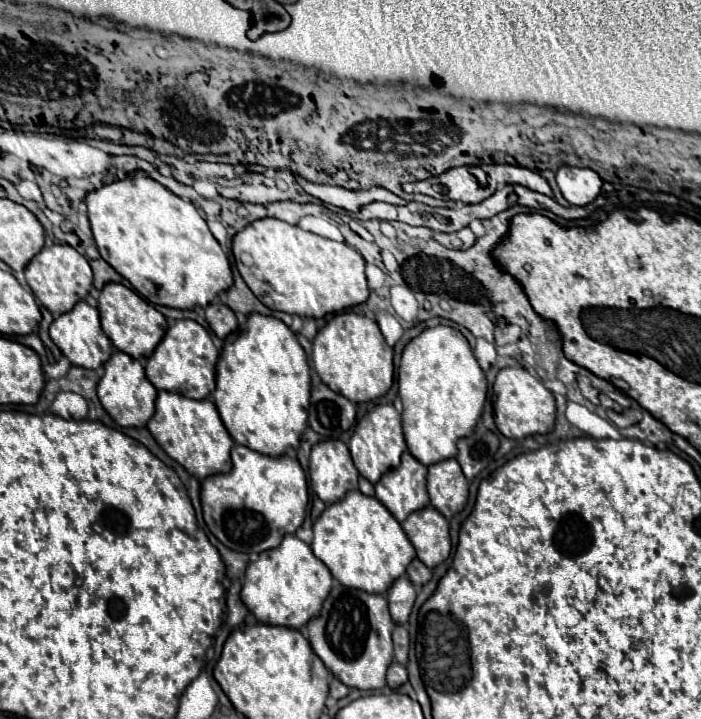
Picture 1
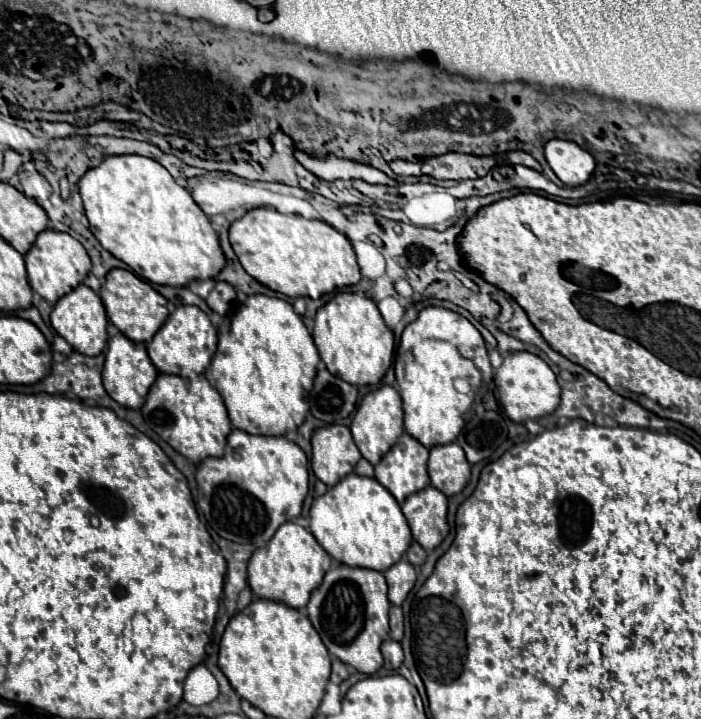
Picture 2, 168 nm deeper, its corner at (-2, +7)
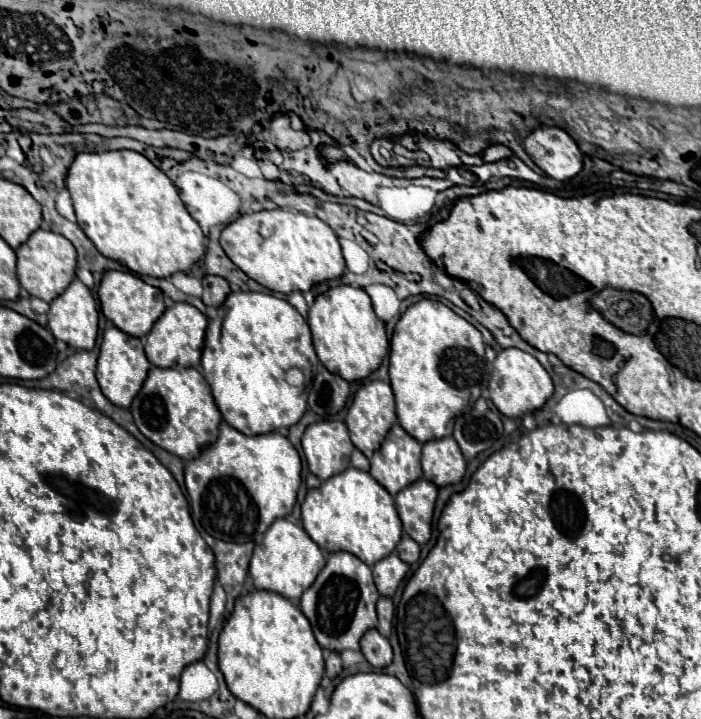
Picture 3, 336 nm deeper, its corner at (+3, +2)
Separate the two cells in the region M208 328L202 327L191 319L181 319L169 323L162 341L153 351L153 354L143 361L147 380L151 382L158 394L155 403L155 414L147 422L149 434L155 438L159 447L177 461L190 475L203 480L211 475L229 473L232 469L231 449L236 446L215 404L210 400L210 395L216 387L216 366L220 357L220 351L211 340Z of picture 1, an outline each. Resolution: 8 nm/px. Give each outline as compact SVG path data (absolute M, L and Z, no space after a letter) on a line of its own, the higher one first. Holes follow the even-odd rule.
M181 319L169 323L162 341L157 345L153 354L143 361L147 380L158 391L169 391L198 401L210 398L216 387L216 366L220 357L220 351L215 348L211 339L209 329L191 319Z
M158 391L155 414L146 428L159 447L197 480L229 473L232 469L230 453L236 444L210 398L198 401L169 391Z

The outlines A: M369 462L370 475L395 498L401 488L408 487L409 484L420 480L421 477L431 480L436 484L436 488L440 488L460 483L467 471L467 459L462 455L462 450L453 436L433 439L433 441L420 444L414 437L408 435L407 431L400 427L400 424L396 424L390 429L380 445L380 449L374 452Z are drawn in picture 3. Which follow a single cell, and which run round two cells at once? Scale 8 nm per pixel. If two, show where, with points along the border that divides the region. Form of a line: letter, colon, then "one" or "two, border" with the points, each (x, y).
A: two, border (423, 444), (420, 457), (422, 476)

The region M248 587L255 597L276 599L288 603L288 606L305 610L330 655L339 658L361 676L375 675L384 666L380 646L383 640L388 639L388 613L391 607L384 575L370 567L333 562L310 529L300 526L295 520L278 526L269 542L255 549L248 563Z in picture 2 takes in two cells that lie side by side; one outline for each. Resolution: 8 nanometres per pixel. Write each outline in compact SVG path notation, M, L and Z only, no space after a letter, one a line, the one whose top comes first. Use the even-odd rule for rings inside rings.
M296 521L278 526L273 537L265 546L256 548L248 563L248 587L258 598L276 599L288 606L305 610L312 590L322 581L322 575L330 570L333 559L317 542L310 529Z
M333 562L330 570L322 575L322 581L312 590L305 613L313 623L315 630L332 657L339 658L351 670L358 671L361 676L375 675L384 666L380 646L388 639L390 630L389 610L391 601L388 598L388 587L384 575L370 567L354 567L348 563Z

